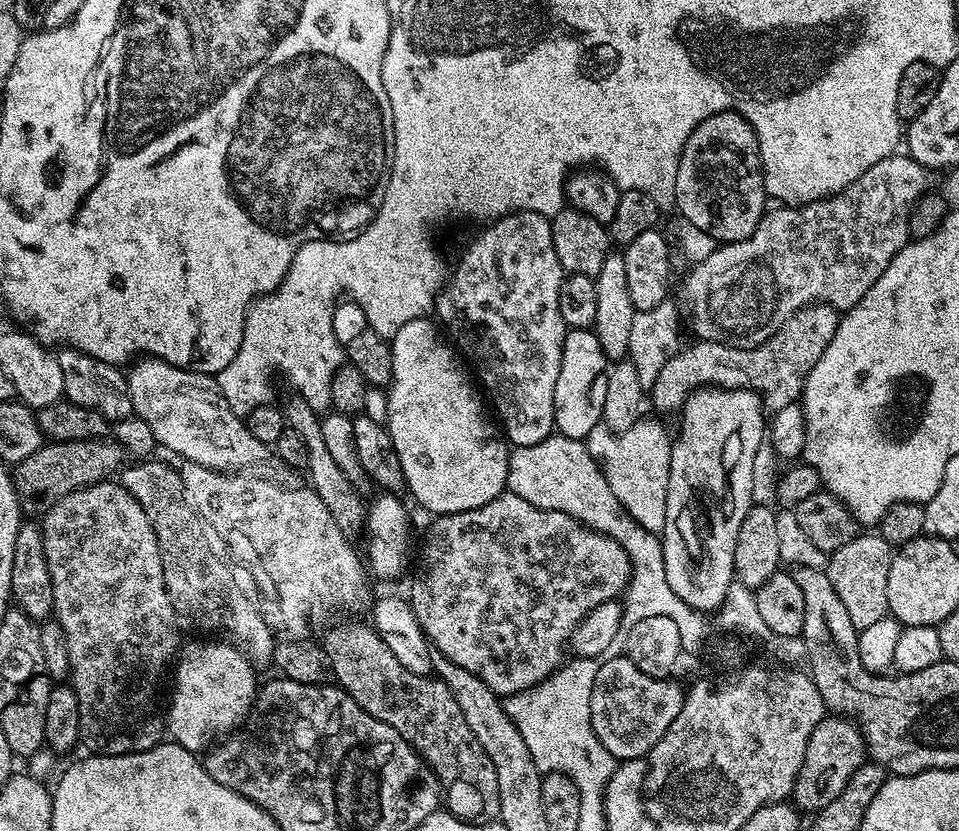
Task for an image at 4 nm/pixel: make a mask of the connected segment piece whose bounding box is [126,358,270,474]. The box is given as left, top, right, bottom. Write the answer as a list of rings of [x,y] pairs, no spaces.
[[[155,358],[137,359],[132,366],[126,372],[132,409],[154,430],[161,449],[169,448],[181,461],[189,460],[215,472],[233,474],[251,469],[248,468],[251,464],[270,456],[269,445],[258,442],[242,417],[230,410],[219,388],[213,386],[213,377],[176,368]]]

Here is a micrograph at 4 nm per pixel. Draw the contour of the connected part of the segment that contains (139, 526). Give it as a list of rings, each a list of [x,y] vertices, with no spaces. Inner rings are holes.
[[[106,479],[66,494],[66,498],[62,498],[62,502],[58,502],[49,512],[44,513],[42,531],[46,566],[50,570],[50,578],[54,586],[54,619],[62,626],[62,630],[66,634],[66,642],[70,650],[70,666],[72,667],[70,683],[72,689],[78,694],[80,744],[83,747],[88,747],[89,753],[98,756],[121,756],[122,754],[150,750],[162,740],[162,712],[161,709],[160,712],[156,709],[156,695],[160,692],[160,679],[164,676],[164,667],[168,663],[168,667],[173,663],[182,644],[182,639],[180,640],[181,625],[178,623],[174,606],[166,594],[161,554],[158,550],[157,539],[154,538],[154,530],[150,526],[150,520],[146,518],[146,512],[142,510],[142,506],[127,492],[123,484]]]

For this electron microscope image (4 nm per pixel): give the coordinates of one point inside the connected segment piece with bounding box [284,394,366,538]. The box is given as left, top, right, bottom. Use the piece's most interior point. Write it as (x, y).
(348, 509)

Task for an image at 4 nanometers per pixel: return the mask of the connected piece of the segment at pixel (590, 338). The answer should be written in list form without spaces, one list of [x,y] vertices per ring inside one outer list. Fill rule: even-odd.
[[[568,328],[564,333],[562,346],[562,366],[558,366],[558,382],[554,382],[554,422],[555,431],[566,438],[587,441],[588,435],[597,427],[601,427],[604,415],[602,406],[606,406],[606,378],[610,361],[602,350],[602,342],[598,342],[592,328]]]

